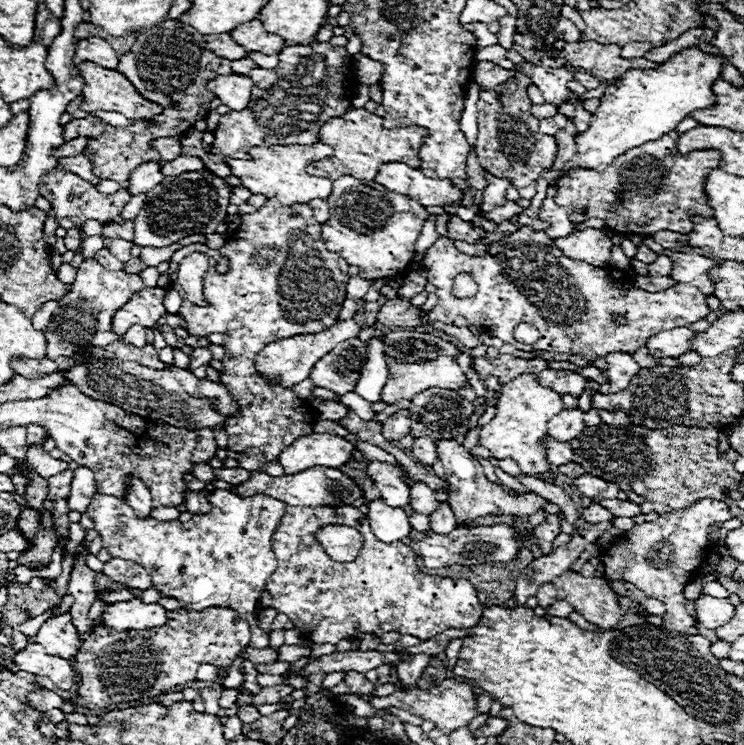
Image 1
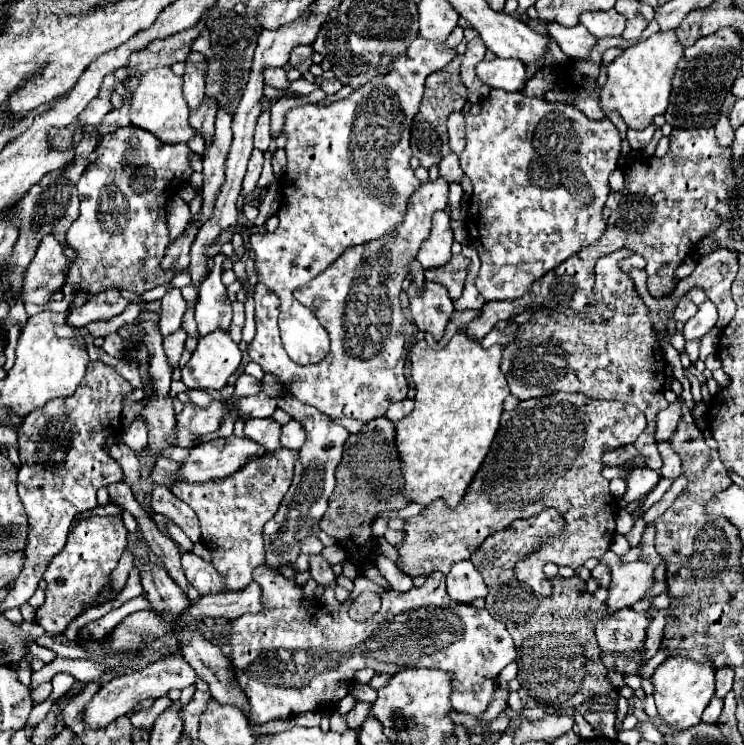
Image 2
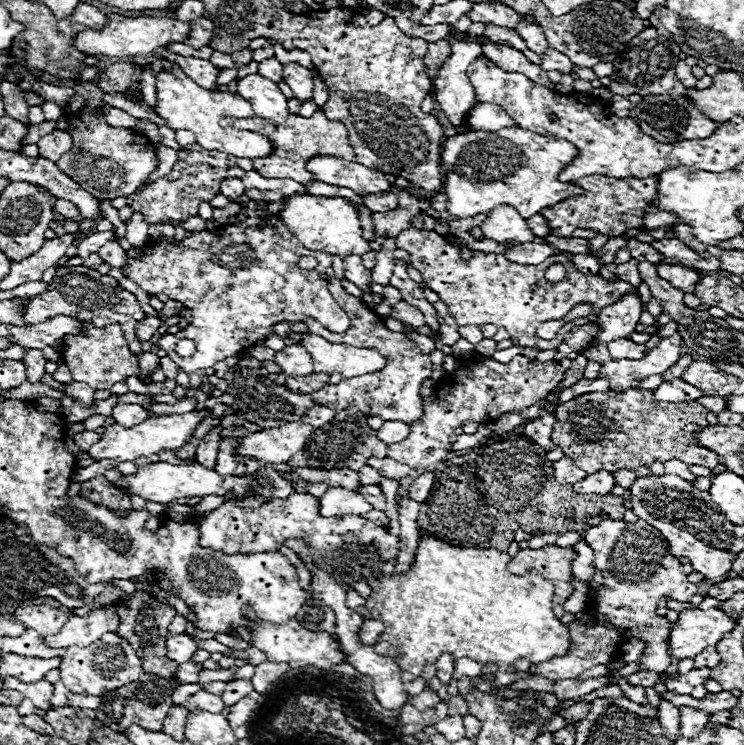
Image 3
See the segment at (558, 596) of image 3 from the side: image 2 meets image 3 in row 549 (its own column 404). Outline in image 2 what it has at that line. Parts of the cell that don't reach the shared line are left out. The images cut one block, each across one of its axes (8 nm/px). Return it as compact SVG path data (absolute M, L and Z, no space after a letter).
M556 392L544 398L532 398L518 404L518 408L504 412L500 430L496 434L496 440L492 442L492 448L480 466L480 470L474 476L474 482L470 484L466 496L456 508L448 508L444 500L436 500L426 506L426 510L414 518L406 520L404 532L404 544L400 546L400 570L408 576L430 576L430 572L440 570L442 574L448 574L450 568L460 562L468 560L472 552L476 552L484 538L492 532L504 530L510 526L516 518L528 518L534 512L540 512L544 506L554 506L562 512L566 520L566 528L560 536L552 538L550 546L540 548L530 562L518 564L516 572L518 578L528 584L534 592L540 592L542 596L552 594L552 580L544 576L544 566L548 562L554 562L558 566L570 566L580 568L588 558L600 558L612 544L612 538L616 534L616 498L608 490L608 480L602 476L602 470L606 468L602 462L604 452L634 442L640 432L646 428L646 418L636 406L622 404L622 402L606 402L606 400L590 400L584 394L566 394Z

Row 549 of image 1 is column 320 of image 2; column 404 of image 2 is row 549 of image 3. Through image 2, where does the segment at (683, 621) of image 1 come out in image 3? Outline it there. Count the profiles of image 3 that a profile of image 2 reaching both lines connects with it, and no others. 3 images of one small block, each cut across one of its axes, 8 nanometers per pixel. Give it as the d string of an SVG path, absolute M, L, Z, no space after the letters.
M602 520L584 534L584 540L596 556L596 570L588 580L588 586L594 592L596 612L600 612L608 626L616 630L616 640L610 642L622 642L630 638L644 640L646 648L638 660L640 670L656 674L666 672L672 662L666 642L670 622L656 614L658 600L662 596L670 596L678 602L688 602L690 596L698 594L698 586L688 582L686 574L682 572L682 564L668 552L670 546L666 544L666 538L644 520L634 524L624 520Z

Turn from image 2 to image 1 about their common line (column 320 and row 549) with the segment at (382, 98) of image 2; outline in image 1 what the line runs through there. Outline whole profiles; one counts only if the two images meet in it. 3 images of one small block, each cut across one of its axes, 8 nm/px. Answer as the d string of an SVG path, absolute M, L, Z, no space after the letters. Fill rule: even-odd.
M214 490L210 494L212 510L208 514L194 514L192 520L186 524L180 520L168 520L158 522L154 518L138 518L134 510L126 504L124 498L108 496L108 494L96 494L90 502L88 516L96 524L96 532L102 536L102 546L110 552L112 558L124 558L132 560L148 570L152 576L152 588L160 592L164 598L176 598L182 602L186 609L201 611L211 606L228 607L236 610L252 630L252 648L266 648L268 636L258 628L256 620L256 602L260 592L264 592L266 578L276 568L276 556L270 546L270 538L274 528L278 526L278 520L282 518L282 512L286 506L270 496L256 494L250 498L240 498L228 490ZM326 526L316 532L320 546L326 548L326 554L338 562L350 562L358 556L362 548L360 532L348 526Z

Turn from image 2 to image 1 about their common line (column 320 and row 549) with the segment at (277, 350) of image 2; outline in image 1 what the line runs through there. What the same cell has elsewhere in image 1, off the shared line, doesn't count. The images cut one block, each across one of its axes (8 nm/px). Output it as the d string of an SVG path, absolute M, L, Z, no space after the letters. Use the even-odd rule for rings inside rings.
M288 506L286 512L284 512L284 516L282 516L282 520L280 520L280 524L278 524L278 528L276 528L274 534L272 534L272 550L274 550L274 554L276 554L276 570L274 570L272 576L266 580L266 590L272 594L272 606L274 606L274 610L276 610L278 614L290 616L292 624L296 626L296 630L300 630L302 636L308 638L308 640L312 640L312 642L320 642L320 644L322 644L322 642L326 642L326 644L338 644L340 640L350 638L350 636L356 636L356 634L366 634L366 632L370 632L370 634L374 634L374 636L382 636L384 632L392 632L392 630L394 630L394 632L400 632L400 634L416 636L416 638L420 638L420 640L430 640L430 638L434 638L436 634L440 634L440 632L444 632L444 630L448 630L448 628L470 628L470 626L476 626L476 624L480 622L480 618L482 618L482 604L480 604L480 600L478 600L478 596L476 596L474 586L472 586L468 580L464 580L464 578L428 576L428 574L420 572L420 568L416 566L416 554L412 552L412 548L406 546L404 542L382 544L382 540L378 540L378 538L374 536L374 532L372 532L372 528L370 528L366 516L364 516L358 508L354 508L354 506L340 506L340 508L334 508L334 506L322 506L322 508ZM328 524L350 526L350 528L356 528L356 530L362 534L362 550L360 550L360 554L356 556L354 562L334 562L334 560L324 552L324 548L318 544L318 540L316 540L316 530L322 528L322 526L328 526Z

